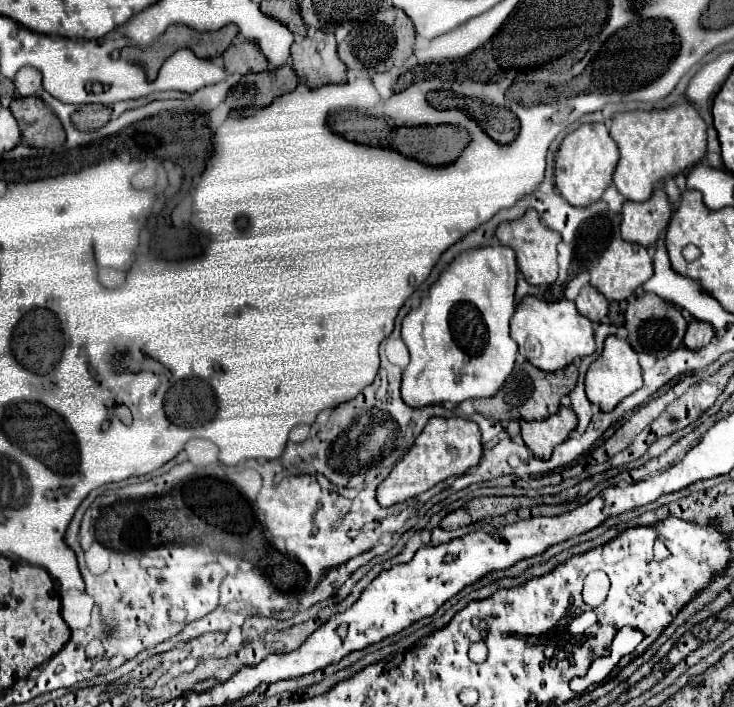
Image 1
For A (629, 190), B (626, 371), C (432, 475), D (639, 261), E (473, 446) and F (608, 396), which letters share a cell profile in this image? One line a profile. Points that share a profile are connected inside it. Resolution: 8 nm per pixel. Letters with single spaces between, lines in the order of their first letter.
A
B F
C E
D

